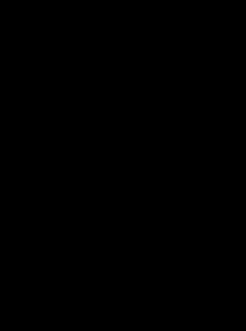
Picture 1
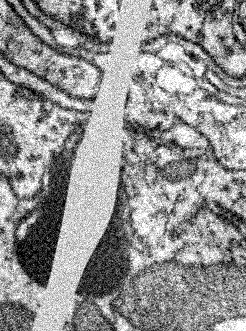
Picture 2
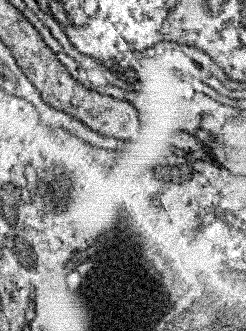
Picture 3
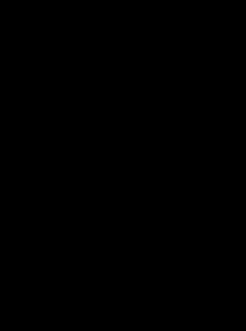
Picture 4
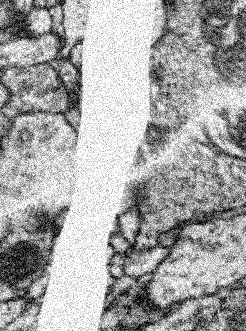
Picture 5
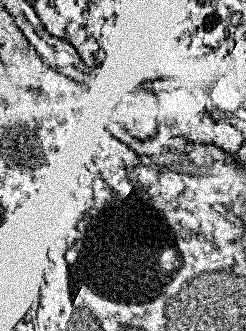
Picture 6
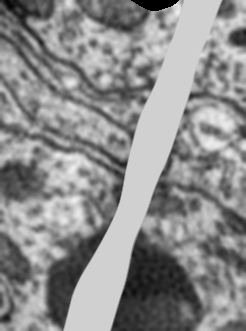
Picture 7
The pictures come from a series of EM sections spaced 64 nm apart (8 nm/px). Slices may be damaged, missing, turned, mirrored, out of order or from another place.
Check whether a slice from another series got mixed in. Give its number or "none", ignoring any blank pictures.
5

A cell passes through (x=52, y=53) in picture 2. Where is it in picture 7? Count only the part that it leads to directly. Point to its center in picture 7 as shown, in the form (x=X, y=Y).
(x=65, y=117)

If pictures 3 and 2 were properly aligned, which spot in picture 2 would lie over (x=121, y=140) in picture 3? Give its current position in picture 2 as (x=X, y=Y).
(x=85, y=103)

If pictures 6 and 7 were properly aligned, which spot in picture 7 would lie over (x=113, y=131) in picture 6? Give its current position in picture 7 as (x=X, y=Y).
(x=94, y=152)

